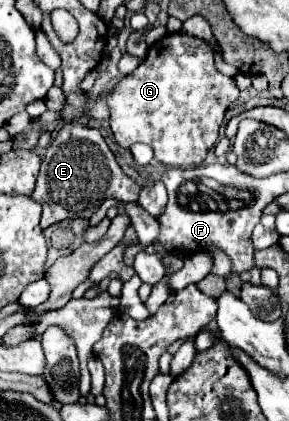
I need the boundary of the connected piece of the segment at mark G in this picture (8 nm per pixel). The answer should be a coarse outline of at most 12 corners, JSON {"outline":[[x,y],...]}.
{"outline":[[175,32],[107,94],[119,146],[165,166],[215,148],[235,80]]}

